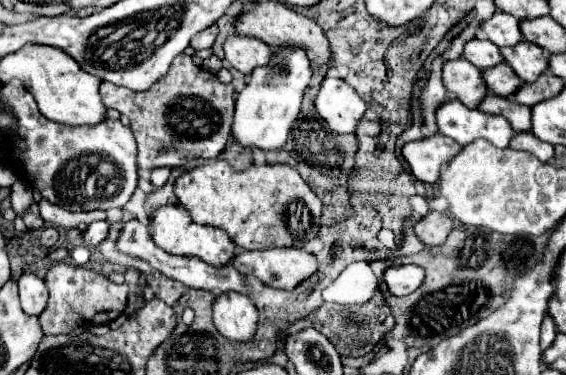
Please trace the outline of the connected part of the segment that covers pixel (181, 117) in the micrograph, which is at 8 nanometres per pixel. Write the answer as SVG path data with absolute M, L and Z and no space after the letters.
M187 54L175 56L167 76L157 80L147 92L131 92L111 82L103 82L99 92L105 106L129 118L137 140L139 168L175 168L189 158L217 158L231 134L235 110L233 86L219 82L215 74L197 66Z

